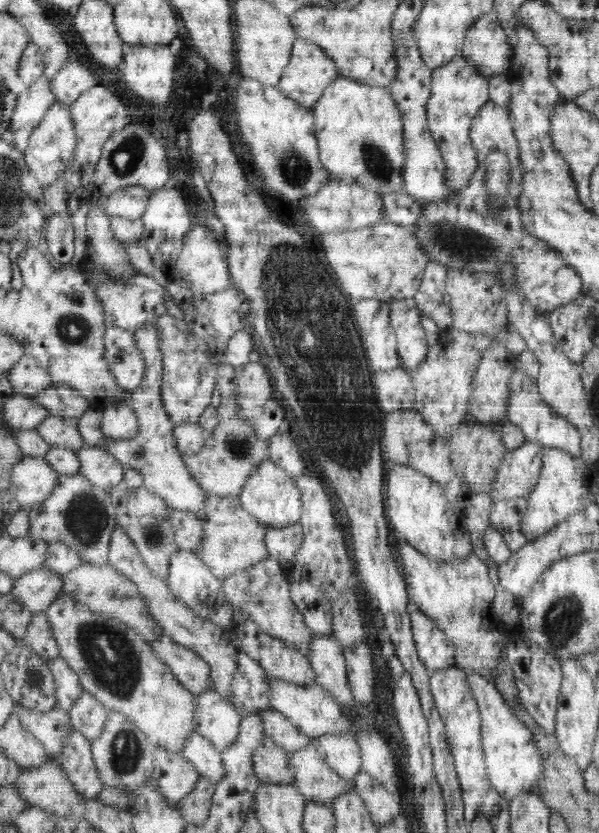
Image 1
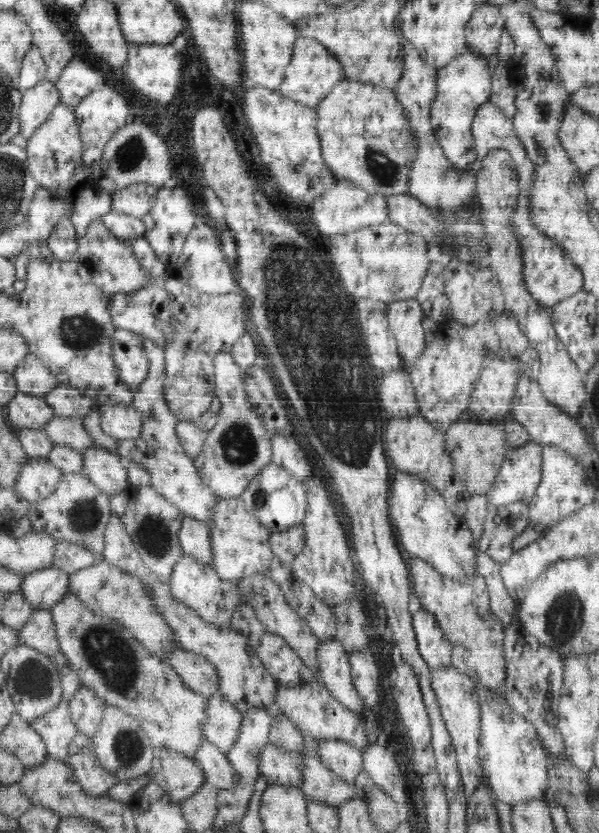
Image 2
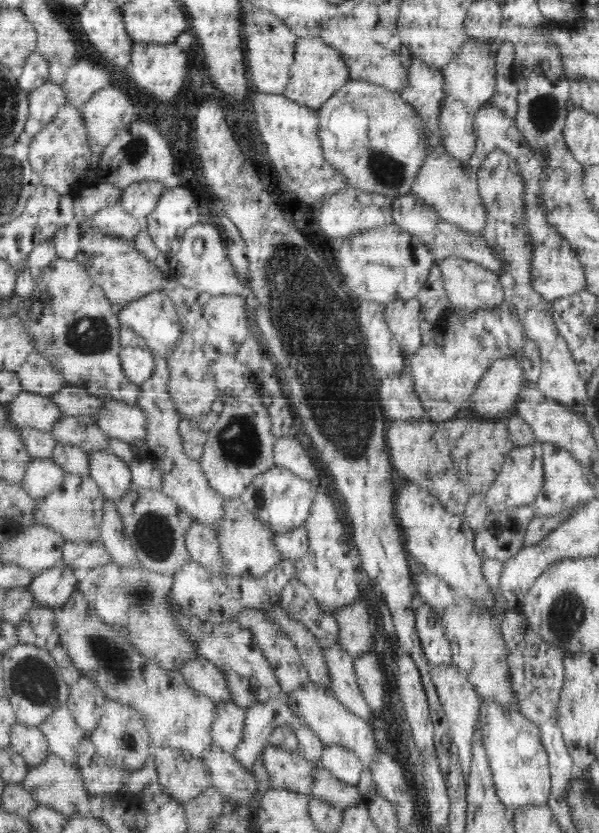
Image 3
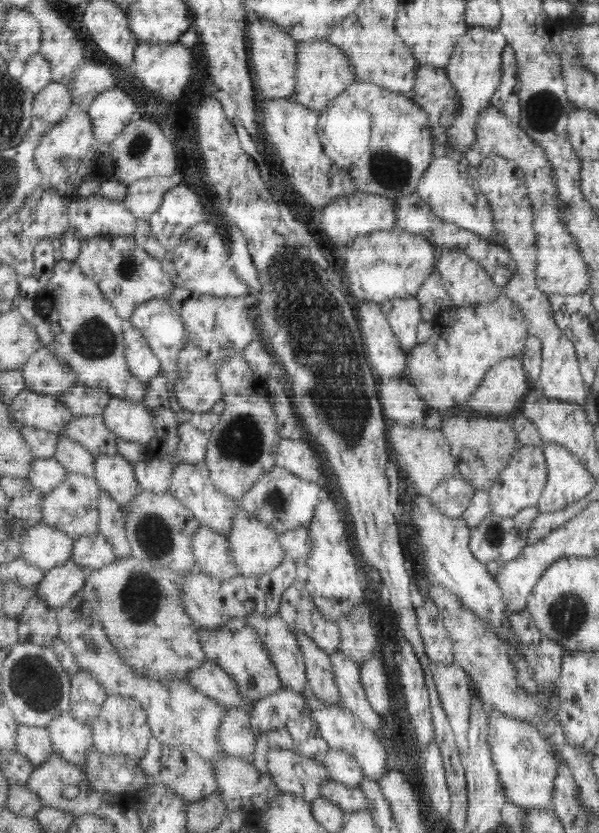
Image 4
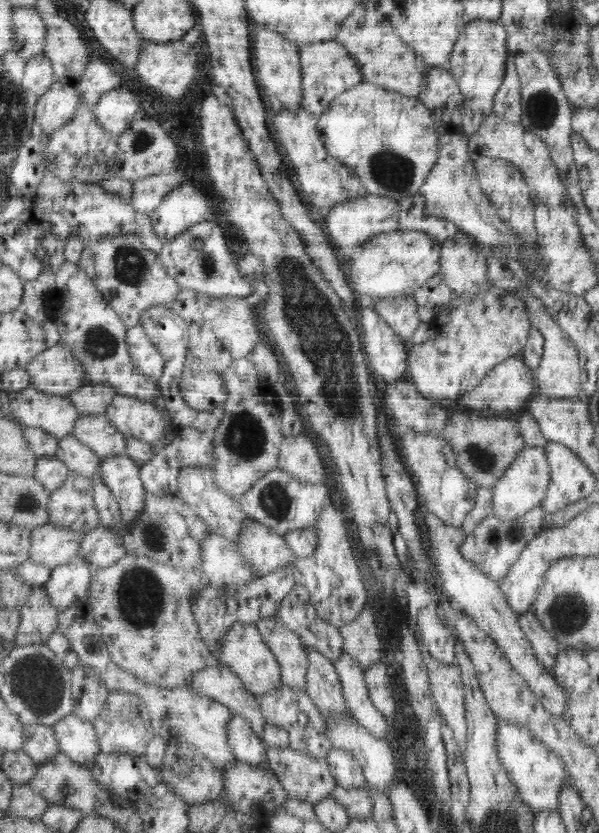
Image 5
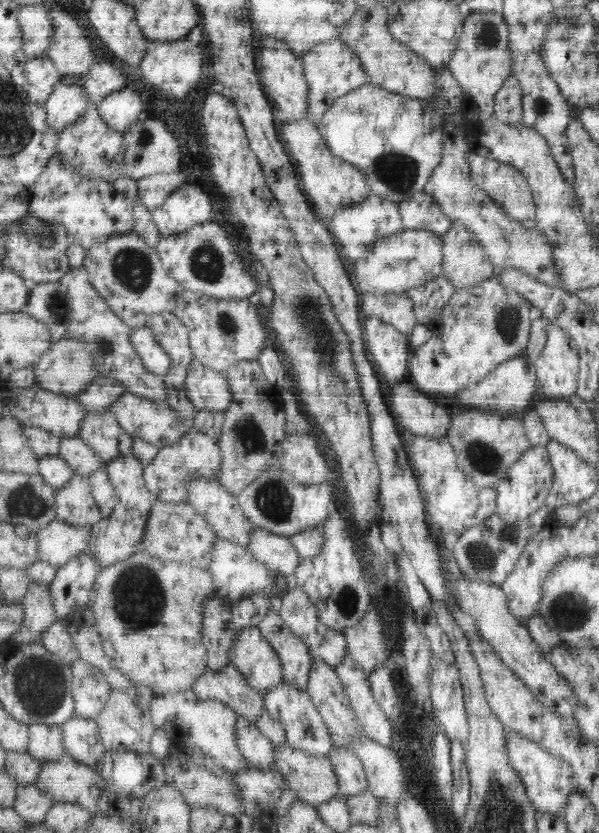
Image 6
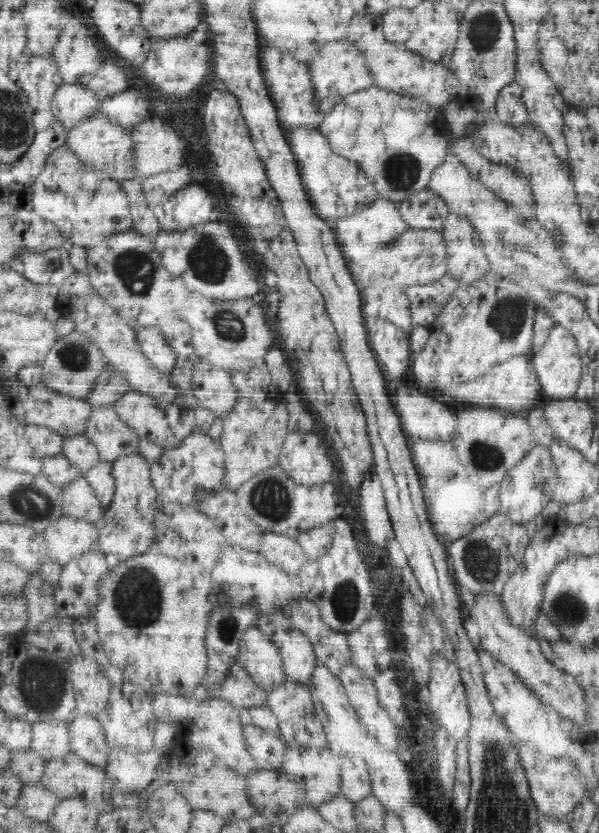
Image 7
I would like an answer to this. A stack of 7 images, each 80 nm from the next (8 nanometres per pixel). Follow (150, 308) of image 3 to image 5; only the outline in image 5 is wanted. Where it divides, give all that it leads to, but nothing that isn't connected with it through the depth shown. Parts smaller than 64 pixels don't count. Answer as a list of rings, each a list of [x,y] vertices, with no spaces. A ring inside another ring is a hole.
[[[174,306],[170,308],[152,308],[142,314],[142,324],[140,326],[144,328],[146,335],[148,335],[150,341],[156,346],[156,349],[160,351],[160,355],[162,355],[165,361],[163,366],[164,372],[158,384],[160,390],[162,390],[165,408],[169,412],[168,415],[171,422],[180,428],[197,423],[199,414],[194,408],[190,408],[186,404],[184,397],[182,397],[182,390],[180,389],[186,354],[189,354],[189,352],[186,352],[188,350],[186,317]]]

